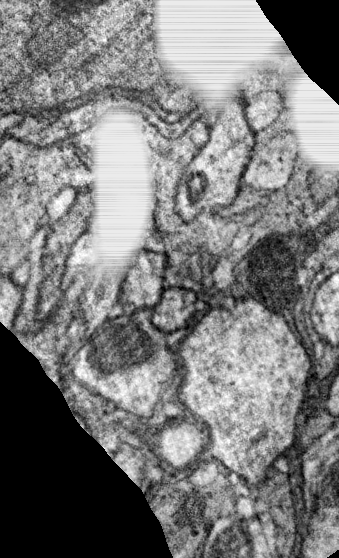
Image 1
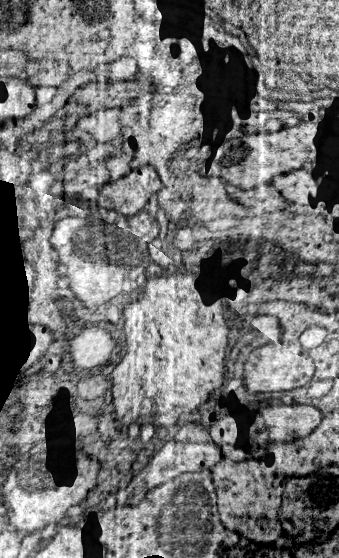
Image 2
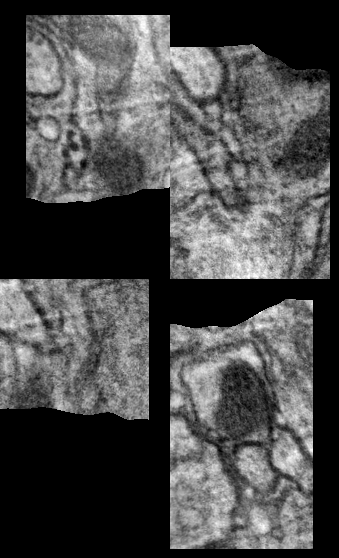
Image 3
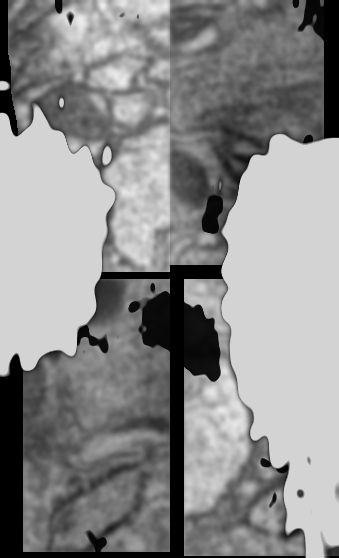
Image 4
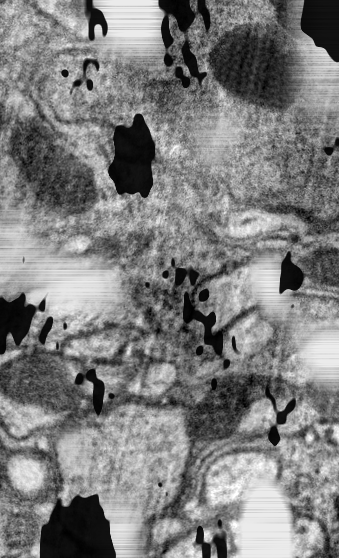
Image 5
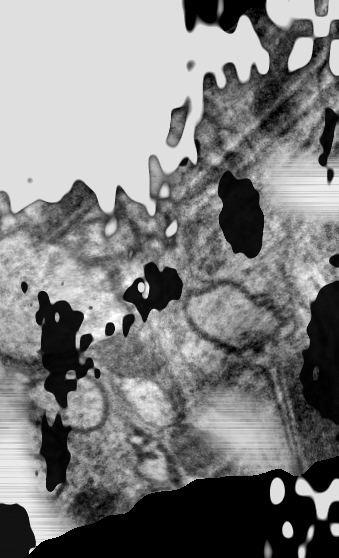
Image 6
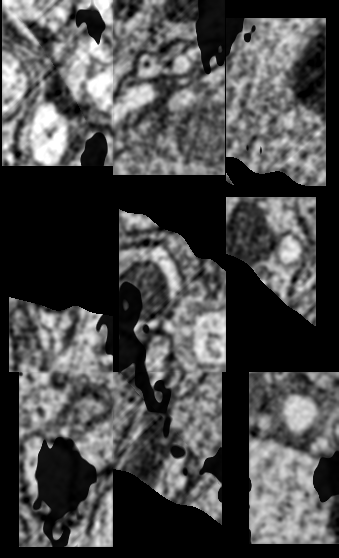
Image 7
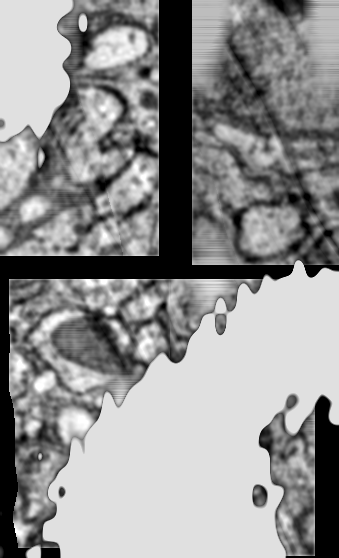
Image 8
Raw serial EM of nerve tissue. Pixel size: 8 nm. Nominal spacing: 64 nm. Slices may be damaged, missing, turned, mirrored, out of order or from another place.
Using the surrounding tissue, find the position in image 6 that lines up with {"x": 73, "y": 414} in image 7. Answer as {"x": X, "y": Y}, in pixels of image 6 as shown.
{"x": 197, "y": 254}

